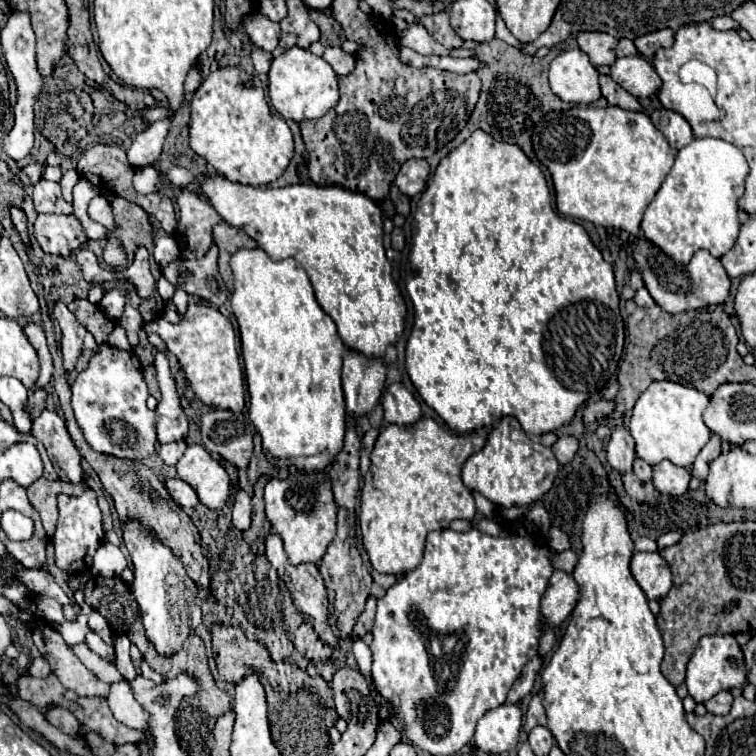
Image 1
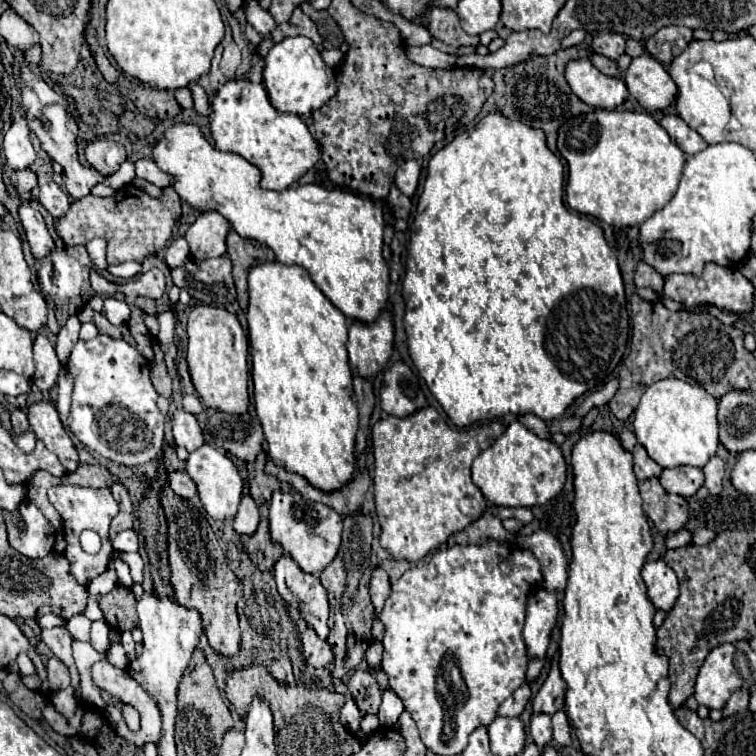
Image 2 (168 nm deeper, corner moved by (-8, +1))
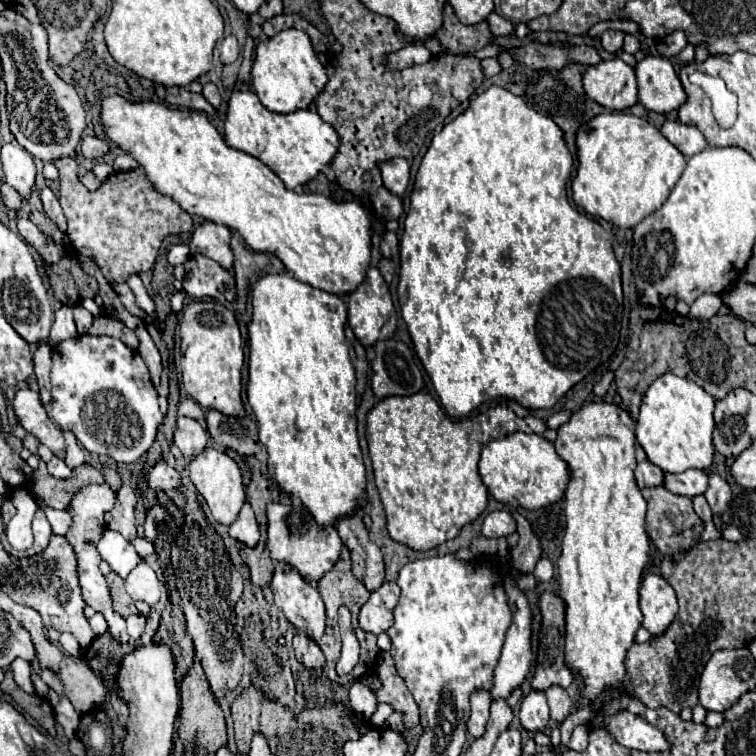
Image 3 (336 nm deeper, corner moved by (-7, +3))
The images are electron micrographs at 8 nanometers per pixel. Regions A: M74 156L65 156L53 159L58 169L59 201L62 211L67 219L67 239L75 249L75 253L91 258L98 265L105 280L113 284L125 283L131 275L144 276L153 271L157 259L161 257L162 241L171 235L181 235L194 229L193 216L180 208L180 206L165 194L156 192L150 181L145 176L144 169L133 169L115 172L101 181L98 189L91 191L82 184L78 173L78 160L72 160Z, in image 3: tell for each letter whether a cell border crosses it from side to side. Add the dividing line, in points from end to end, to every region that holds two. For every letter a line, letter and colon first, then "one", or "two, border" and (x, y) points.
A: one

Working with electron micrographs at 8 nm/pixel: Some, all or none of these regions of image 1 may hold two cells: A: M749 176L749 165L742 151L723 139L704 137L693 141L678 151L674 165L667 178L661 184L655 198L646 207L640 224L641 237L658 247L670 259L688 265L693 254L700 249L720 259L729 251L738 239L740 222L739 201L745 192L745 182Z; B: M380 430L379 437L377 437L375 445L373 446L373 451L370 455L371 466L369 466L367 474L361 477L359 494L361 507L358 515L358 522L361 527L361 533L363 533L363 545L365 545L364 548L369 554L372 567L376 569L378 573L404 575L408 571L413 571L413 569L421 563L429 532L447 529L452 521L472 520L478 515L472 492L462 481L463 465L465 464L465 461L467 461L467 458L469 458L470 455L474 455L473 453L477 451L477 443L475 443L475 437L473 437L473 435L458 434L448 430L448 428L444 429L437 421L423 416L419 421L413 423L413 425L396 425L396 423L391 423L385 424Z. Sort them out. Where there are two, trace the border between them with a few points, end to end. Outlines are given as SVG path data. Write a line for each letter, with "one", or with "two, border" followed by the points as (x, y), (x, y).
A: one
B: one

